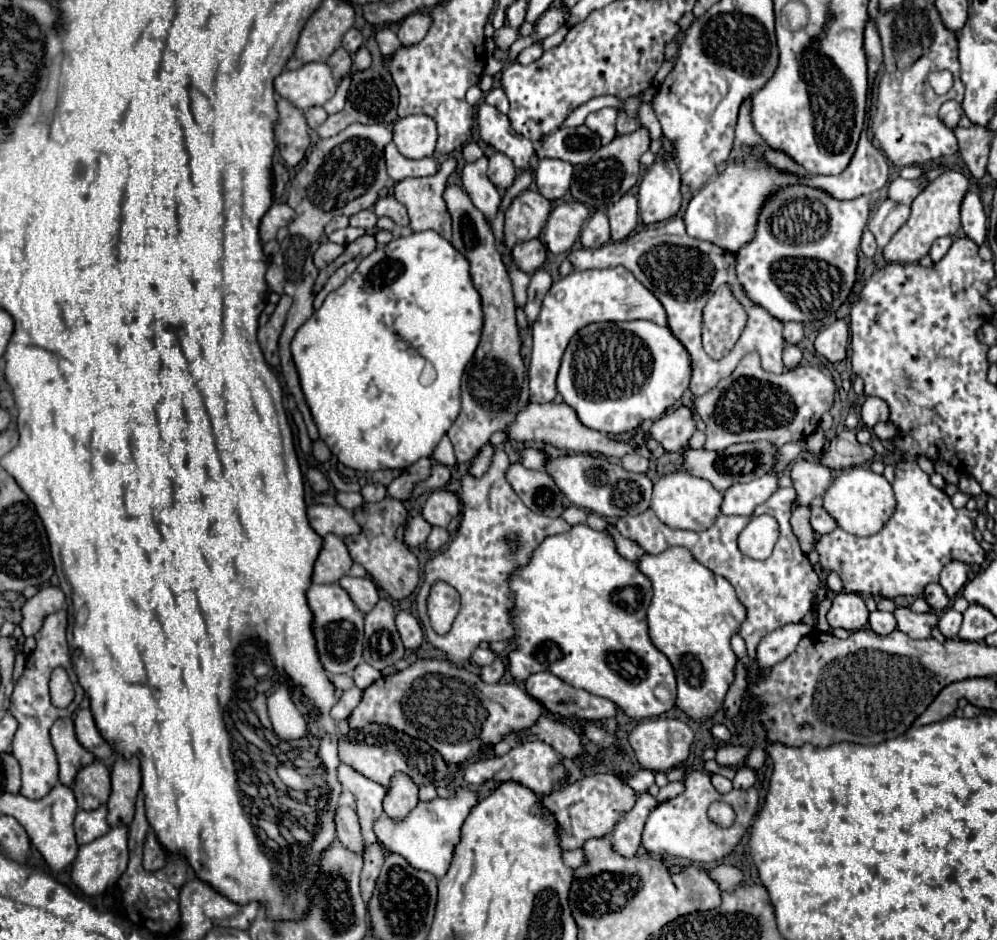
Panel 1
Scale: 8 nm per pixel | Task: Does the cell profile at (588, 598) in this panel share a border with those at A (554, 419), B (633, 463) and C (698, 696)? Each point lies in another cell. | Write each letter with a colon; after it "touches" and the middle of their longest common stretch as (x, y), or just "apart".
A: apart
B: apart
C: touches (650, 636)

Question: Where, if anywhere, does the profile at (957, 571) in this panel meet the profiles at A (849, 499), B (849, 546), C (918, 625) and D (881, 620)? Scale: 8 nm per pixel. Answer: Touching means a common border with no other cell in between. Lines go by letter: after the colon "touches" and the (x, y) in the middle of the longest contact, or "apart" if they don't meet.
A: apart
B: touches (951, 561)
C: apart
D: apart

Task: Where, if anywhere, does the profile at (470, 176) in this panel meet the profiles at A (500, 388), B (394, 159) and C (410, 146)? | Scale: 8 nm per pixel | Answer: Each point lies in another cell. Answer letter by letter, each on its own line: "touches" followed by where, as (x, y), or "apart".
A: touches (479, 209)
B: apart
C: apart

